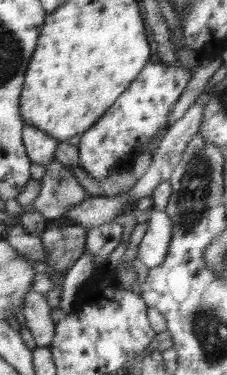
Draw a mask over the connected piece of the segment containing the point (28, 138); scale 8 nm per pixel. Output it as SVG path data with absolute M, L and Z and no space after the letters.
M24 124L22 141L27 156L33 164L41 164L41 166L47 167L53 160L56 160L55 150L57 150L59 140L49 136L43 130L39 130L33 125Z

